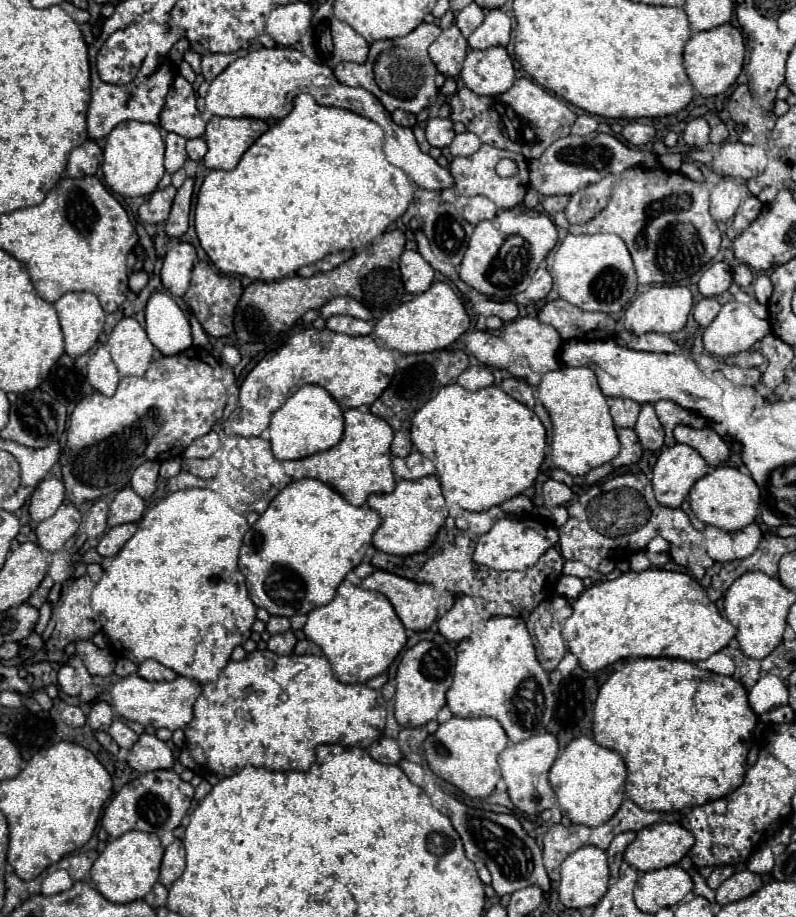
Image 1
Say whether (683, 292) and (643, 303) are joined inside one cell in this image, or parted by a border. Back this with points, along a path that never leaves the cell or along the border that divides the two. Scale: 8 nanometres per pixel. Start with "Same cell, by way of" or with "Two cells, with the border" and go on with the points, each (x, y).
Same cell, by way of (666, 306)

